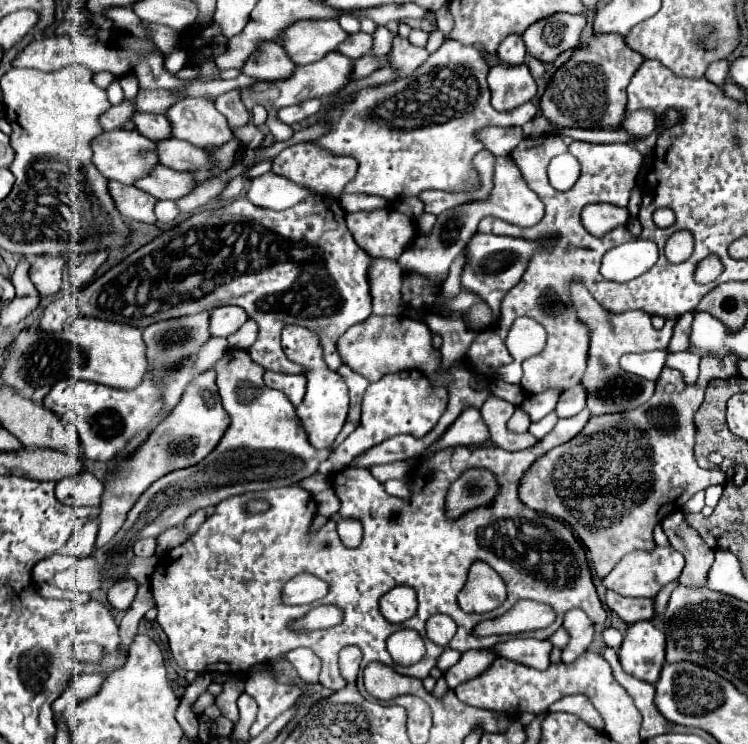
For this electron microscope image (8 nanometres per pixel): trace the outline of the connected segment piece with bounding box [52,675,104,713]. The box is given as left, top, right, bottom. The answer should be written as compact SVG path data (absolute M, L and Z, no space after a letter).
M78 675L76 679L70 681L66 691L52 703L54 713L62 713L66 705L78 705L80 701L92 697L100 689L102 681L104 681L102 675Z

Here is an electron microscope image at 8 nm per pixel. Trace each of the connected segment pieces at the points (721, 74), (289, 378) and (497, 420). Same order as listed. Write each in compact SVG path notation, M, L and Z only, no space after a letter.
M726 59L710 63L706 69L706 79L716 85L722 85L726 81L726 75L728 75L728 61Z
M264 371L264 383L270 389L282 391L294 407L302 403L302 397L306 393L306 377L304 375L286 375L286 373Z
M490 395L488 401L480 407L480 413L482 413L482 419L484 423L488 425L490 433L492 433L492 441L498 433L506 433L506 421L512 417L514 413L514 405L496 397L496 395Z

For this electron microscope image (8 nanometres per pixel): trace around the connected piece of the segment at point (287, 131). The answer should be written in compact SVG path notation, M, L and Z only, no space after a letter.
M266 123L266 125L272 131L272 135L276 137L276 141L288 141L294 135L294 129L292 127L286 127L282 123Z

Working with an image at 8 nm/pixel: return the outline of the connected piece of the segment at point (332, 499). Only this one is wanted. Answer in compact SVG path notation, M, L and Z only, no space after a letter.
M332 489L322 491L322 493L316 493L314 495L314 501L318 503L318 513L320 515L324 515L324 517L330 519L332 515L338 513L338 499L336 499L336 495L334 495Z

